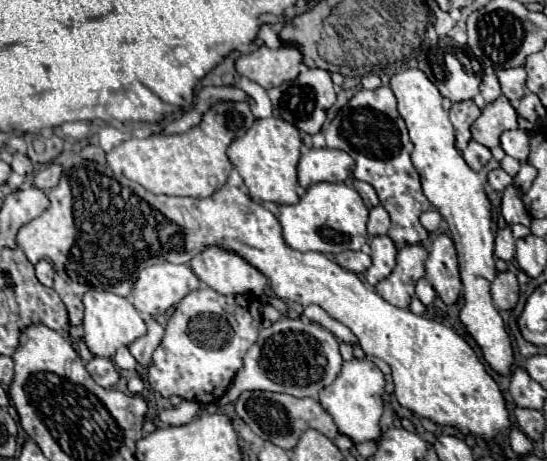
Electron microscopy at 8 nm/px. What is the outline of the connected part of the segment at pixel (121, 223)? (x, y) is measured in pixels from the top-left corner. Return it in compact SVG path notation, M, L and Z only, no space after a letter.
M79 161L69 171L61 175L57 187L49 191L49 207L31 223L23 225L17 233L17 243L25 251L27 259L35 265L45 259L51 261L57 275L67 283L79 283L83 289L97 291L113 291L115 295L129 297L133 285L139 277L139 271L157 263L189 263L195 255L203 253L207 247L219 247L231 253L237 253L249 265L259 269L271 283L271 291L283 299L293 301L303 307L319 305L333 319L347 325L359 339L361 349L371 355L383 359L391 367L395 397L397 401L413 411L417 417L427 417L437 425L453 425L461 429L461 433L471 433L475 437L493 439L497 431L509 427L509 413L505 409L505 399L485 371L483 363L475 355L475 351L461 339L453 329L411 313L409 309L399 309L387 303L375 291L369 291L361 279L341 269L337 263L327 259L323 253L301 253L283 243L281 223L277 217L267 211L263 205L251 201L247 193L239 187L223 185L211 197L191 199L191 197L169 197L155 195L143 189L139 183L129 181L127 177L115 177L115 173L105 165L97 165L93 161Z

